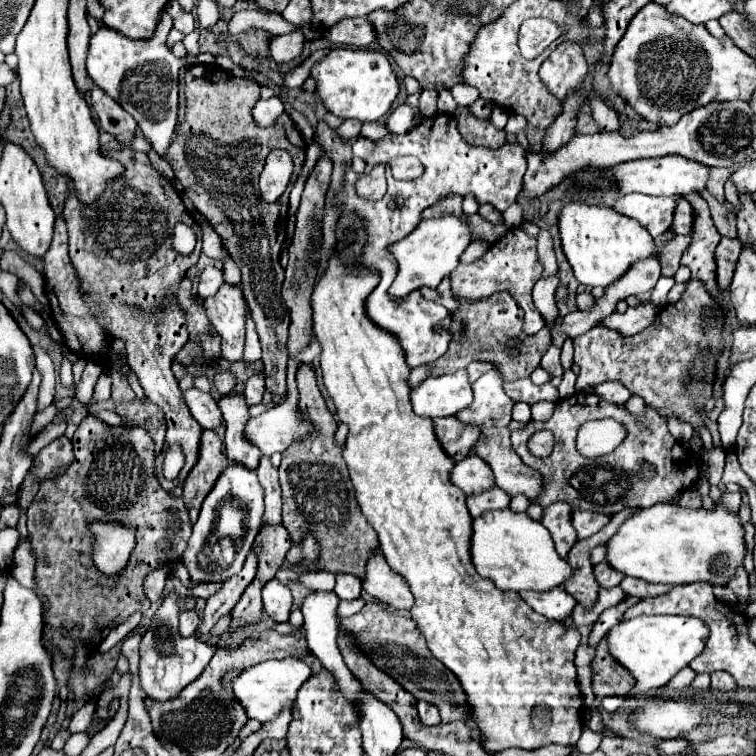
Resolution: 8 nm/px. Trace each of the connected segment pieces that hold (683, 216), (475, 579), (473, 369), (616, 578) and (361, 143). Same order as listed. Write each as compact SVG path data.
M682 200L674 212L674 222L672 222L672 232L676 234L690 234L694 226L694 208L690 202Z
M334 248L330 260L328 260L328 268L322 274L322 278L316 282L314 292L312 292L312 332L314 338L320 344L320 368L322 368L322 376L324 376L324 386L336 406L336 416L340 418L340 422L348 424L350 432L344 444L344 460L348 464L350 470L350 480L356 488L356 496L358 496L358 504L362 508L362 514L366 516L366 520L370 520L370 524L374 526L374 530L378 532L378 540L380 540L380 550L384 554L384 558L388 560L388 564L402 574L408 584L410 584L410 592L414 594L414 606L410 608L410 618L416 622L418 630L424 634L426 644L430 648L430 652L434 656L438 656L438 660L450 668L464 692L468 694L468 702L472 706L472 720L478 724L478 732L484 738L486 750L490 752L500 752L512 746L518 748L526 748L526 750L536 750L548 744L562 744L562 746L570 746L576 744L580 740L582 734L582 724L580 724L580 712L582 712L582 696L576 688L576 668L574 668L574 652L576 646L580 644L580 634L576 628L566 628L562 622L550 620L548 626L548 618L534 612L516 592L500 592L496 590L496 586L492 584L492 580L486 580L482 576L478 576L474 564L472 564L472 556L470 556L470 540L472 540L472 516L466 508L466 494L452 484L450 480L450 472L452 466L456 464L454 460L450 460L450 456L446 456L446 452L442 452L442 446L438 444L438 438L434 436L434 422L426 420L426 418L418 418L414 416L414 410L410 408L410 384L408 384L408 376L410 376L410 366L406 364L406 356L402 352L400 340L396 340L394 334L378 328L368 316L366 316L366 296L370 296L370 292L378 286L378 272L366 272L366 268L354 268L354 262L340 262L342 256L338 256L338 248Z
M476 360L476 362L472 362L466 370L468 370L468 374L470 374L470 380L476 382L484 372L488 372L488 370L496 370L496 364L486 364L486 362Z
M606 560L594 566L594 574L596 574L596 580L598 580L598 584L602 588L618 586L624 580L622 572L614 572L614 568L610 568L610 564L606 564Z
M362 136L352 144L354 156L360 156L362 160L366 160L374 152L374 148L376 148L376 142L374 140L368 140L368 138L362 138Z

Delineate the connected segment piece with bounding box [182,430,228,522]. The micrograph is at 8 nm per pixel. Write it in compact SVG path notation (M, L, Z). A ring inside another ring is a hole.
M204 430L202 440L200 440L200 452L198 452L198 462L190 470L188 478L184 480L184 502L190 510L192 522L196 522L200 506L208 492L212 490L214 482L226 468L228 460L222 452L222 440L214 430Z

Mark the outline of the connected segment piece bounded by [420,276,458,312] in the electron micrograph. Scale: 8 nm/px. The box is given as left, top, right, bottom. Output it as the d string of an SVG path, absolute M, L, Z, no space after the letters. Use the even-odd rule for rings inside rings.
M448 276L442 280L442 284L438 284L438 288L422 288L420 292L422 292L424 298L446 306L448 312L456 312L458 310L458 300L450 292L450 278Z

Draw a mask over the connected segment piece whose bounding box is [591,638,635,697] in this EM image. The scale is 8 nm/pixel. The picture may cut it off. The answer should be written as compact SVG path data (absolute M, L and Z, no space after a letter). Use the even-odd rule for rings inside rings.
M606 638L600 640L591 667L593 693L597 697L604 697L612 692L614 694L628 694L634 688L634 676L630 676L630 672L626 672L626 668L622 668L610 656L610 652L606 648ZM620 678L626 678L626 680L620 680Z

